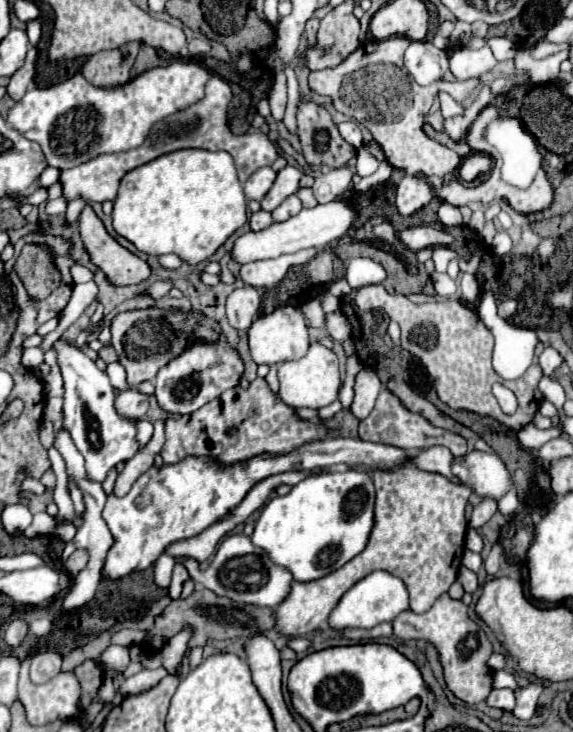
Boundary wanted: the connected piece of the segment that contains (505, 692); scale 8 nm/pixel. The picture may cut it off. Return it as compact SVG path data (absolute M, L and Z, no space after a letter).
M492 689L486 703L490 707L500 707L500 709L508 711L514 707L514 693L512 693L512 689Z

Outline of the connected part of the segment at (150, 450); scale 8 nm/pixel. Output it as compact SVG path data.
M156 421L154 422L152 441L142 451L138 451L132 459L128 459L124 469L118 473L118 479L114 485L114 493L117 497L124 497L130 491L132 483L154 465L154 457L160 453L162 445L164 445L164 423Z

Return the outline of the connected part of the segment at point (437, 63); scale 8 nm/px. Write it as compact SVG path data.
M412 41L404 53L404 65L418 85L430 85L448 71L448 53L428 41Z

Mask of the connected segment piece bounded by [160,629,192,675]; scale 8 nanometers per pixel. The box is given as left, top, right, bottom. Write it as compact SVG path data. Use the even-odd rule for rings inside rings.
M184 629L180 631L176 637L172 637L164 649L160 651L162 655L162 667L170 673L170 675L178 675L180 667L182 667L182 659L184 659L184 651L188 649L188 639L190 639L192 631Z

